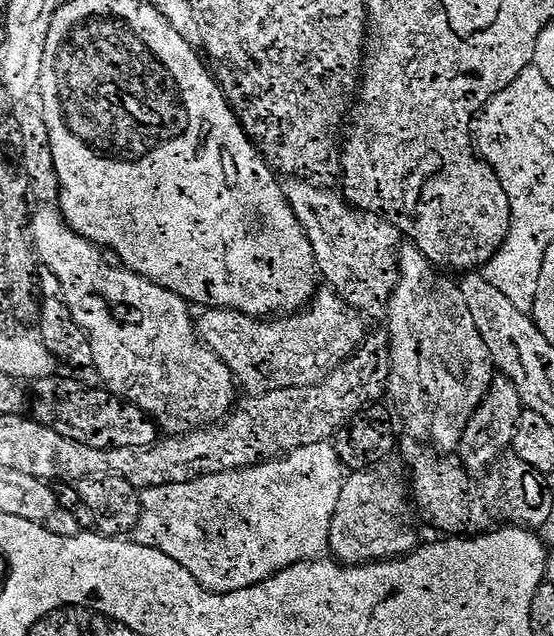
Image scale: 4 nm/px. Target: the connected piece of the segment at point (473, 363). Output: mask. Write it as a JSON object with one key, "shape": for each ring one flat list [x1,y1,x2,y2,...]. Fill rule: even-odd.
{"shape":[[407,242,400,247,399,250,399,281,397,282,397,286,393,290,393,294,391,295,391,301,387,304,387,310,385,313,385,321,387,320,387,329,385,329,385,335,389,341,389,347,391,349,391,369,389,370,389,378,387,379,387,391,386,395,389,397,391,396,391,400,393,403,395,403,394,411,397,413,399,411,399,416,401,419,403,419,403,424,405,427,407,427,407,432,409,435,411,435,411,438,414,438,416,441,422,442,424,445,430,446,432,449,438,450,440,453,443,454,451,454,456,451,459,447,459,440,462,438,463,431,466,430,466,427,469,425,470,418,474,414,475,411,478,410,479,404,482,402,483,399,486,398,487,392,490,390,491,381,493,379,493,361,491,358,491,355,489,354,488,347,485,346,485,342,481,338,481,334,477,330,477,322,473,322,473,314,469,314,469,306,465,302,465,294,463,293,462,287,458,283,455,284,451,280,446,280,443,276,438,276,437,273,435,273,436,265,432,263,432,261,423,253,422,247,418,243,415,242]]}

